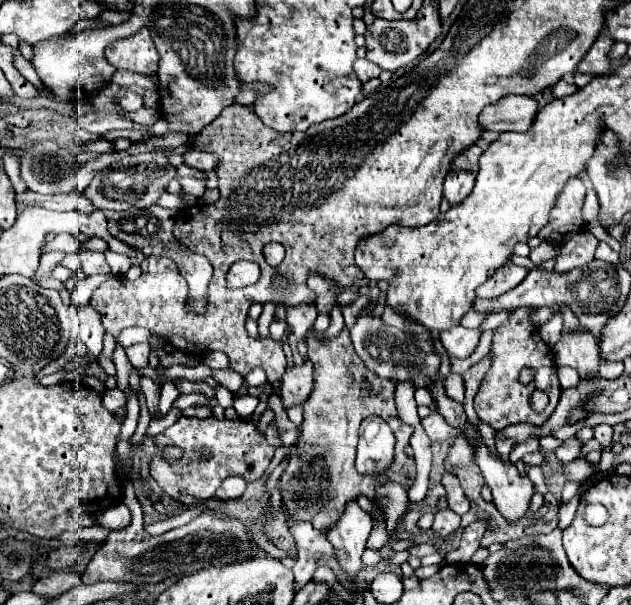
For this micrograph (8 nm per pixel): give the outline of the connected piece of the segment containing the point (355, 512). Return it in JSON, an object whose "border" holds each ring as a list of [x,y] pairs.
{"border":[[[353,501],[347,503],[341,519],[327,533],[329,543],[335,547],[333,557],[337,559],[349,581],[355,581],[359,569],[363,567],[361,557],[371,527],[371,517]]]}

